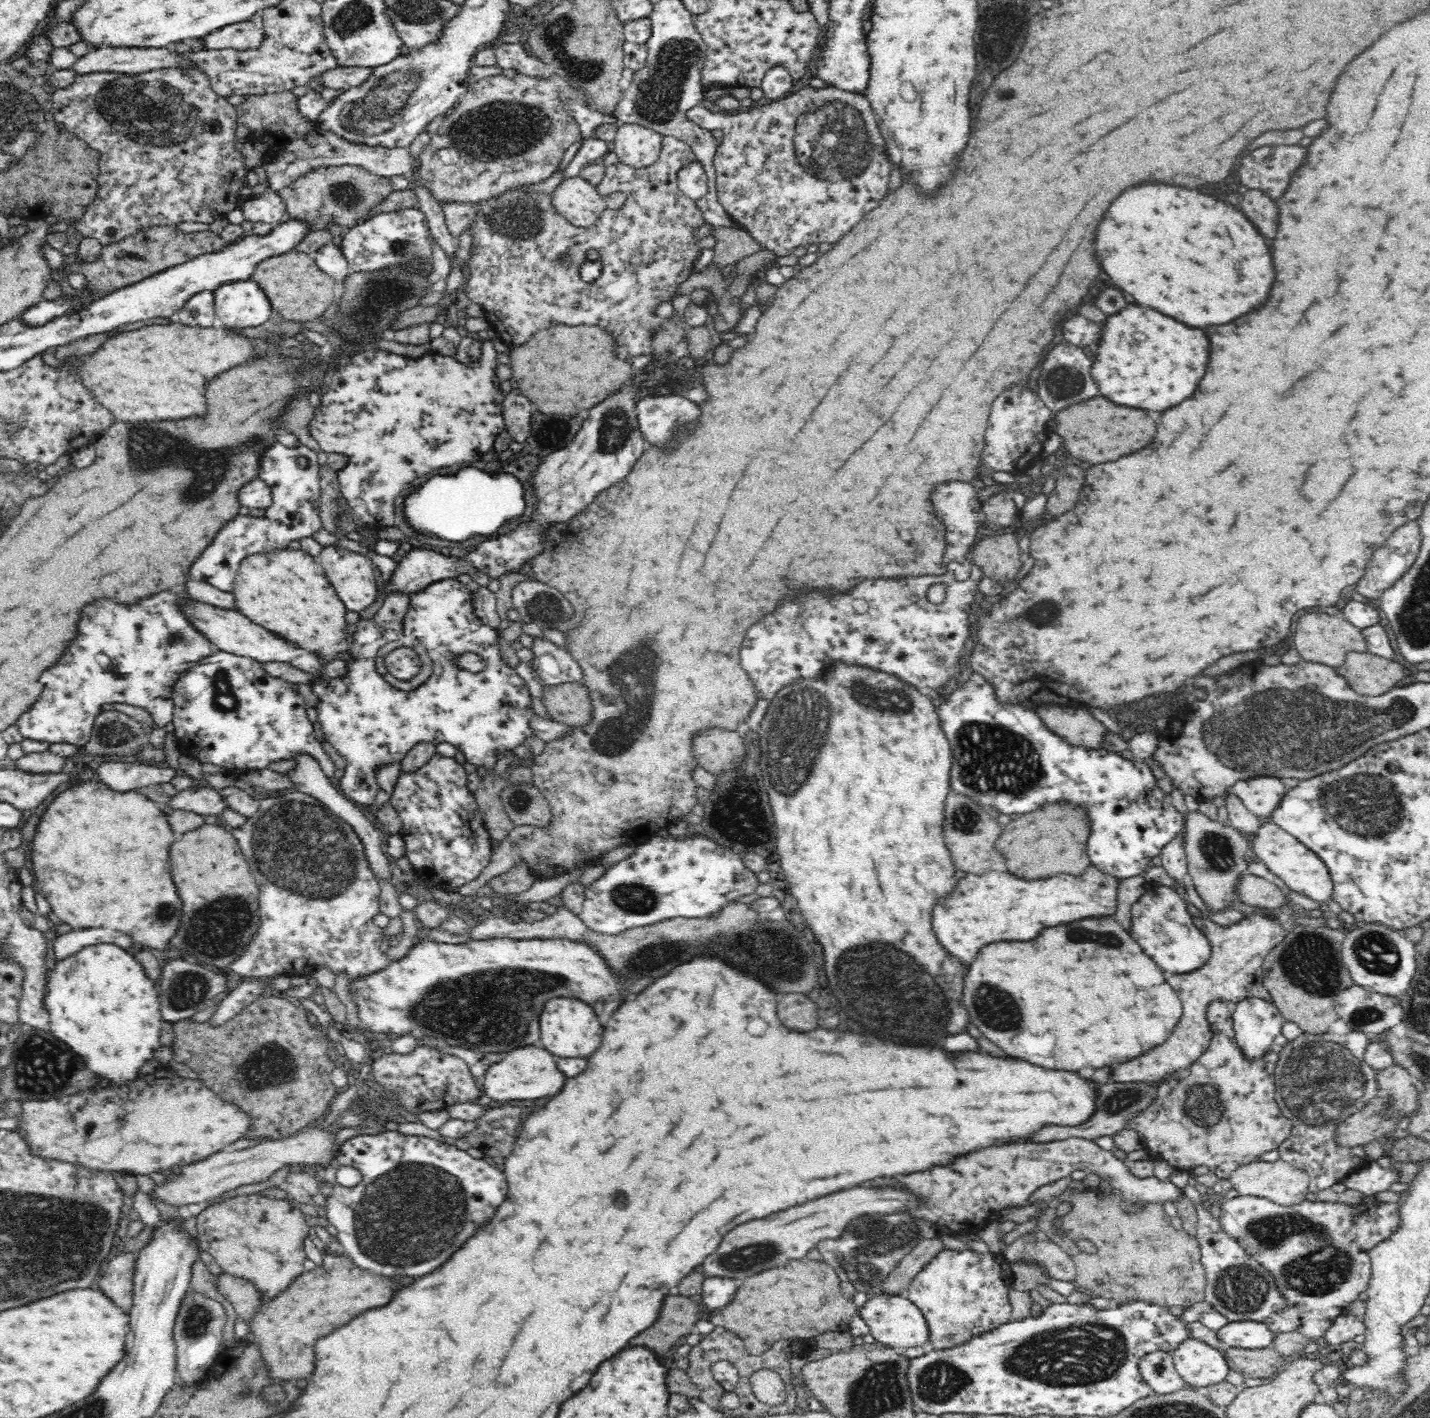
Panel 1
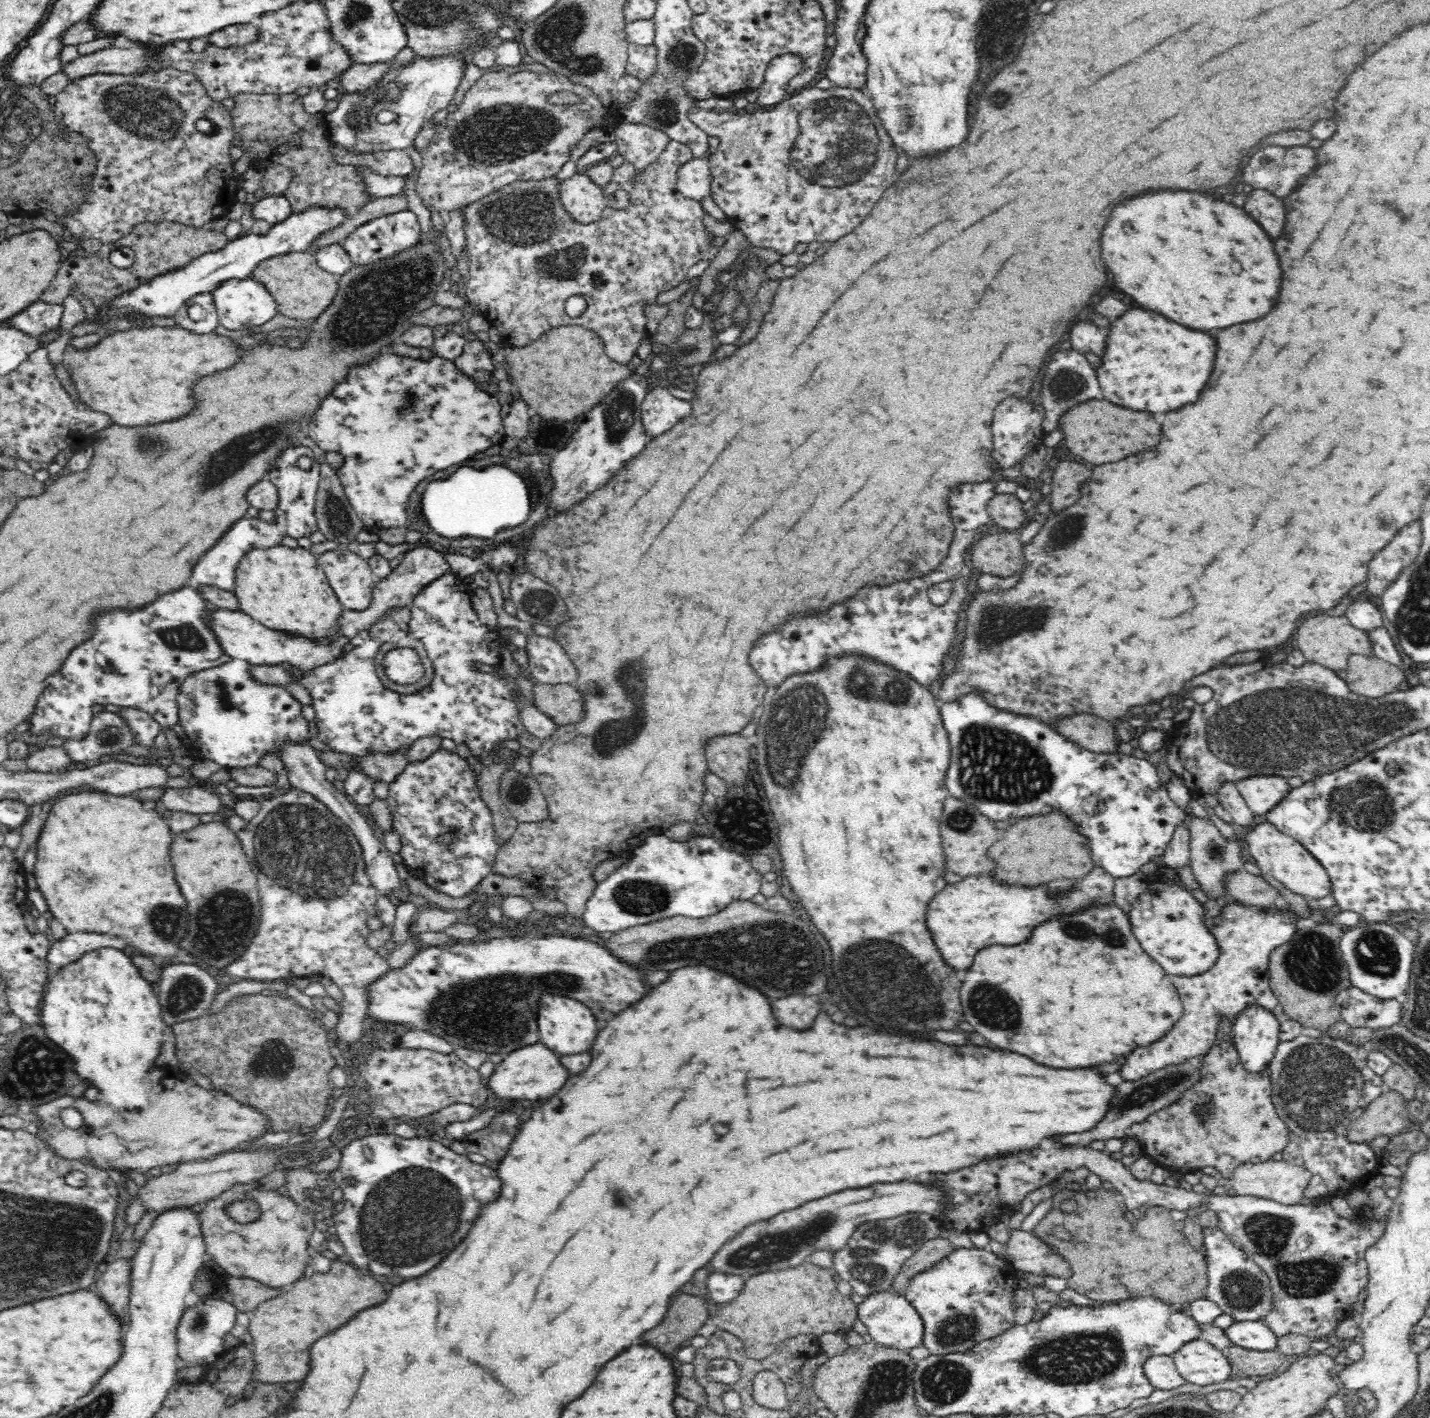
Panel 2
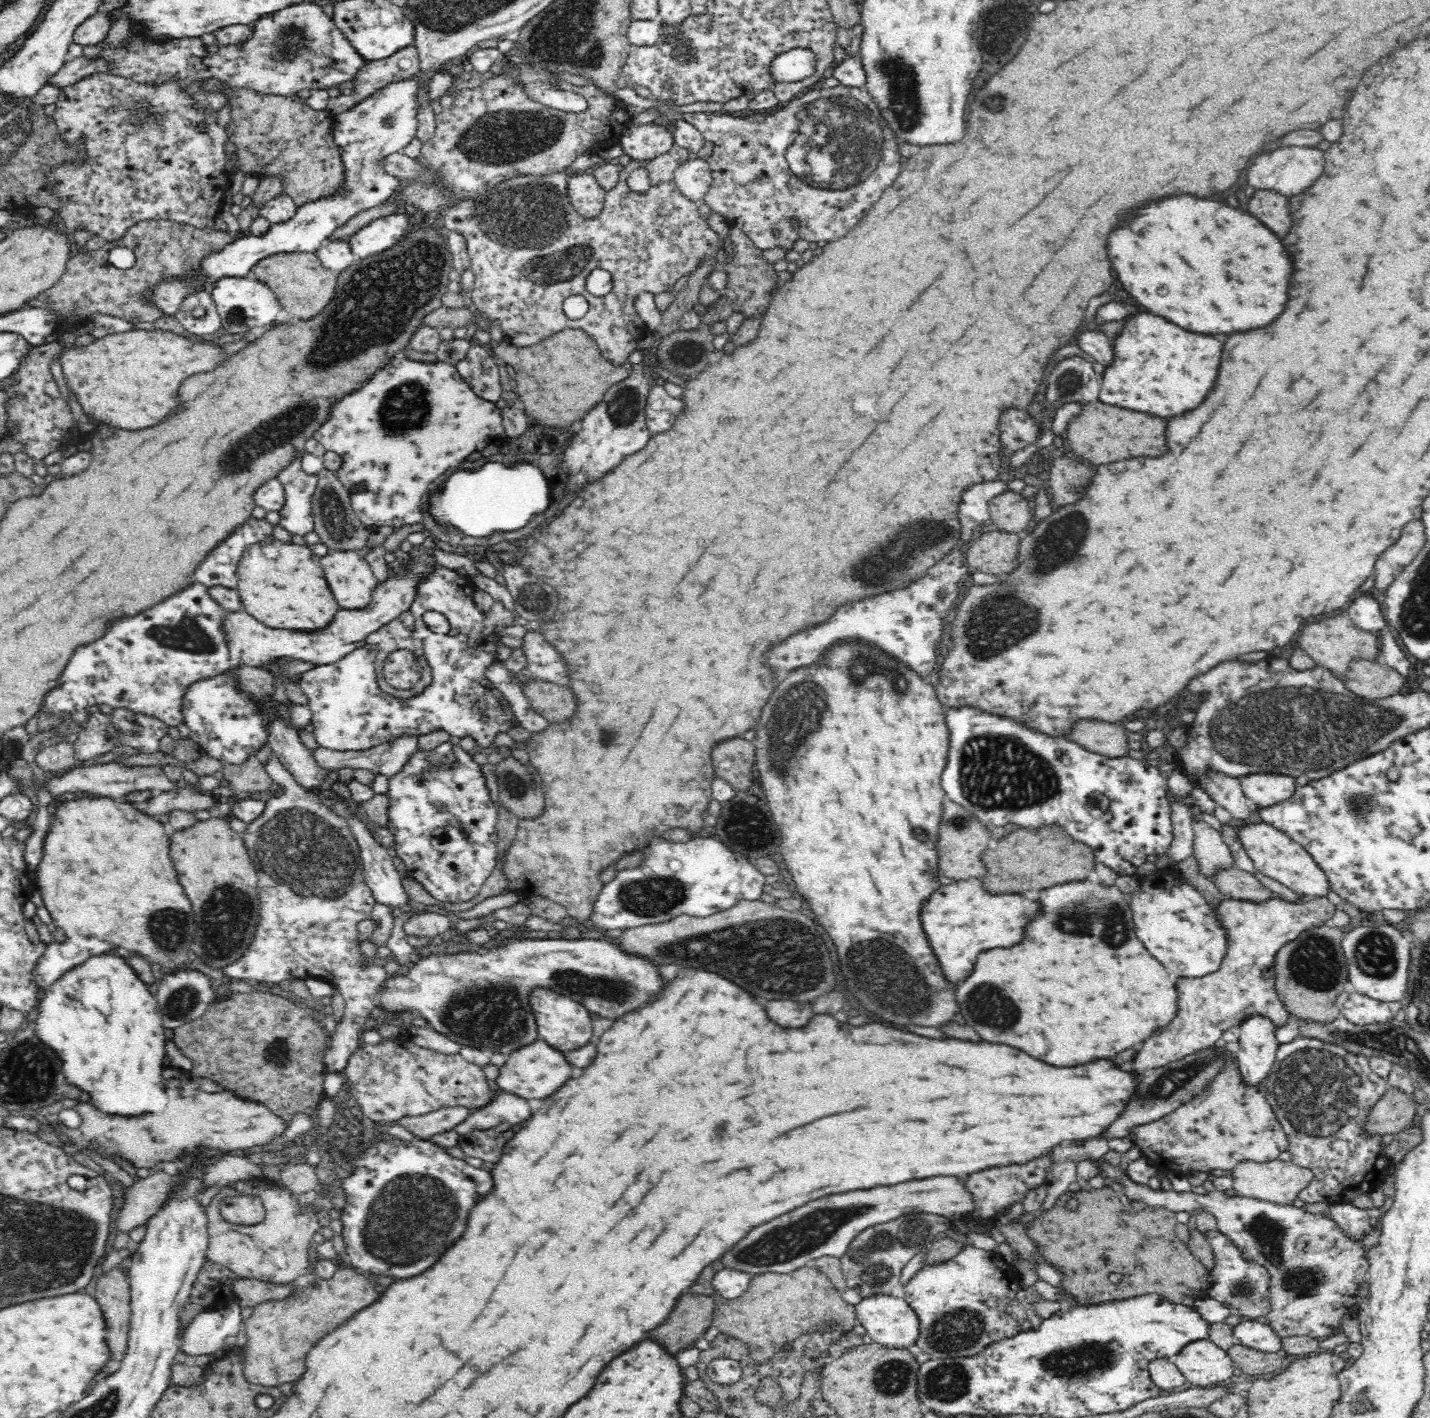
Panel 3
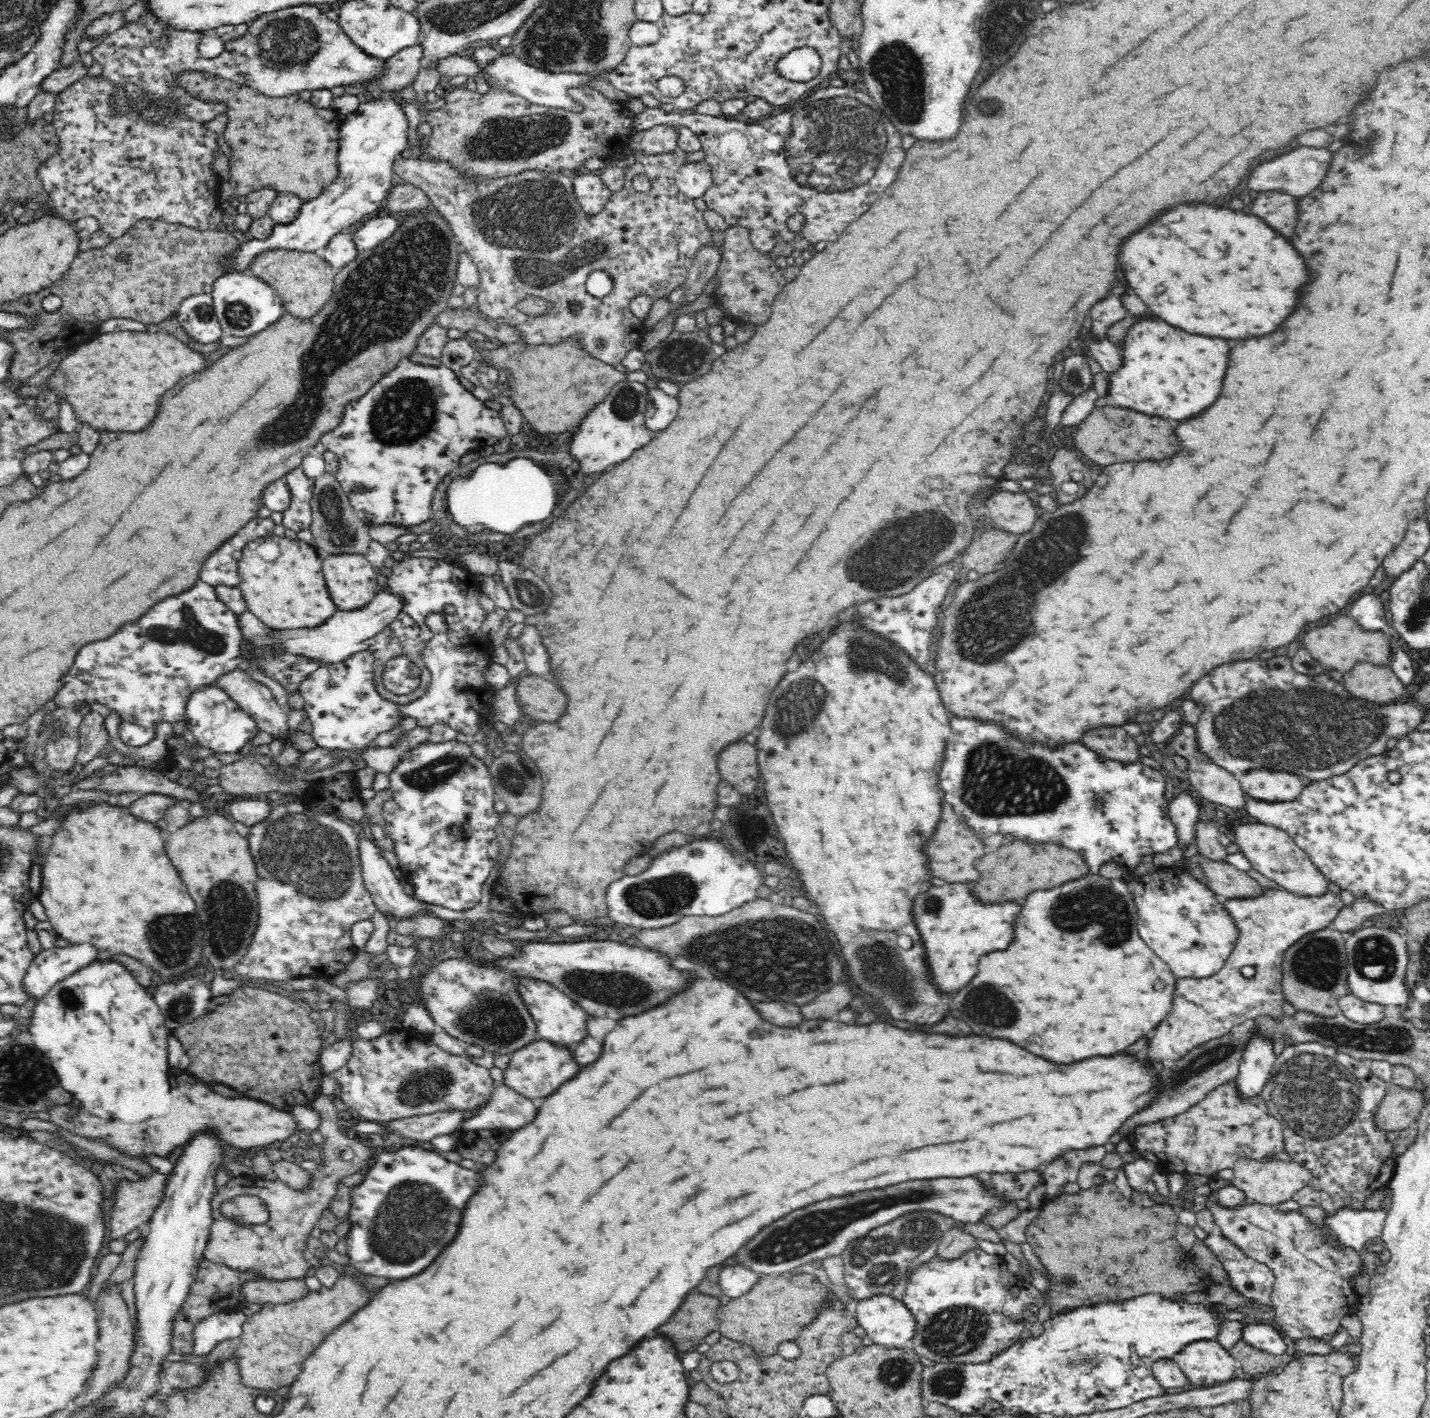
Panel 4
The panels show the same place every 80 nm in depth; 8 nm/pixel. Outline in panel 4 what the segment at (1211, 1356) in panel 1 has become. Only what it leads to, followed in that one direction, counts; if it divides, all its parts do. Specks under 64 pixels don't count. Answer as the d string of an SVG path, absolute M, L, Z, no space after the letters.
M1218 1340L1191 1342L1172 1359L1188 1377L1190 1387L1211 1387L1233 1379L1236 1360Z

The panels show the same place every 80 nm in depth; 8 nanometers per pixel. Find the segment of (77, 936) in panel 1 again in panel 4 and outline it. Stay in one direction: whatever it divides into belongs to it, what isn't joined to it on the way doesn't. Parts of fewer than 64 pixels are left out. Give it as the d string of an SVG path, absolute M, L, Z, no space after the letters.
M70 943L64 948L54 946L48 950L40 951L35 960L32 961L28 972L24 978L24 985L27 986L28 993L36 999L41 999L57 982L64 980L68 975L80 970L88 962L96 960L100 954L100 948L94 944Z

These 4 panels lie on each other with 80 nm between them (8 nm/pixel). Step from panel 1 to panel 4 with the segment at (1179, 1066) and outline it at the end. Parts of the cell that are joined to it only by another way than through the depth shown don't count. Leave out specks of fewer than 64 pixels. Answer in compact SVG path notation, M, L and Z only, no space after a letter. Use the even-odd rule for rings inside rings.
M1266 888L1258 898L1225 899L1222 905L1237 930L1232 952L1216 974L1194 980L1180 978L1176 982L1174 1010L1148 1040L1146 1064L1178 1060L1190 1050L1231 1033L1234 1026L1248 1018L1282 1020L1285 1014L1285 999L1281 991L1283 952L1305 934L1330 926L1344 903L1330 891L1322 896L1305 897L1286 890ZM1246 966L1256 969L1254 976L1245 978L1242 975L1242 968Z

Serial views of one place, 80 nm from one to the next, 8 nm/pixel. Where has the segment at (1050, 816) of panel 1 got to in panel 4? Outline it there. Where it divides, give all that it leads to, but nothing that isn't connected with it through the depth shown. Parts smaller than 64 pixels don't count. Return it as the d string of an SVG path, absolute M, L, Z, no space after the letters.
M1008 837L992 851L992 860L986 860L986 868L980 870L980 879L975 881L975 893L984 901L1026 898L1034 890L1048 890L1092 873L1084 859L1084 851L1060 843L1027 842L1022 838Z

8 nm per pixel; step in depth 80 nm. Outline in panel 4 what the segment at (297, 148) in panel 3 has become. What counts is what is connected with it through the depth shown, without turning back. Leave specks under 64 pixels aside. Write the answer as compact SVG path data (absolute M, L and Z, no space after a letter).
M191 72L180 74L180 85L195 99L225 102L228 116L227 129L223 132L226 143L230 146L230 178L223 181L222 198L238 192L246 195L262 185L274 185L280 194L295 194L302 203L318 198L338 178L340 174L338 156L338 130L340 118L333 109L316 108L310 102L305 102L297 94L288 97L270 97L258 90L244 87L232 81L210 73Z

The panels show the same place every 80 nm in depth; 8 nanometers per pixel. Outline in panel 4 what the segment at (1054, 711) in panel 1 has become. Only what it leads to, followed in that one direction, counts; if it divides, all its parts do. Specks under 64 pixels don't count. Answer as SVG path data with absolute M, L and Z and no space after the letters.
M1098 726L1090 728L1080 736L1088 750L1117 761L1138 761L1140 740L1128 735L1122 726Z

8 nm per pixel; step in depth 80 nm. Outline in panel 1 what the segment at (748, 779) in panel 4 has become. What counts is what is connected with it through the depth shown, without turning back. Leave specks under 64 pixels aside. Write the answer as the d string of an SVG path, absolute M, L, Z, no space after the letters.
M704 728L692 738L692 756L698 766L716 774L724 766L732 768L732 762L744 754L744 742L734 730Z

